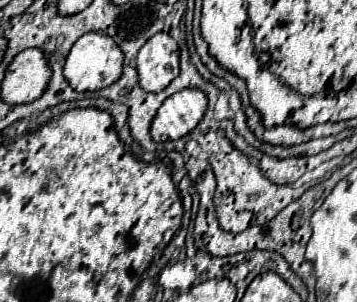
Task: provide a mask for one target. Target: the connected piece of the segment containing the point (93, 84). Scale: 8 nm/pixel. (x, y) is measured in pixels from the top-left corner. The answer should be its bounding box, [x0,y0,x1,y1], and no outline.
[64,32,124,92]

